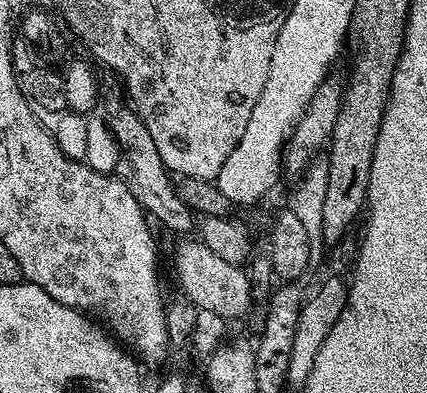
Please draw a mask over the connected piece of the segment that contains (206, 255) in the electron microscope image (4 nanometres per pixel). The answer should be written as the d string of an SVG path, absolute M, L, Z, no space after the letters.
M198 239L179 245L174 255L174 267L176 277L185 293L183 296L197 310L212 311L222 316L225 321L232 321L232 319L242 316L253 304L249 274L241 266L231 265L228 261L223 260L222 257L218 256L218 253Z

